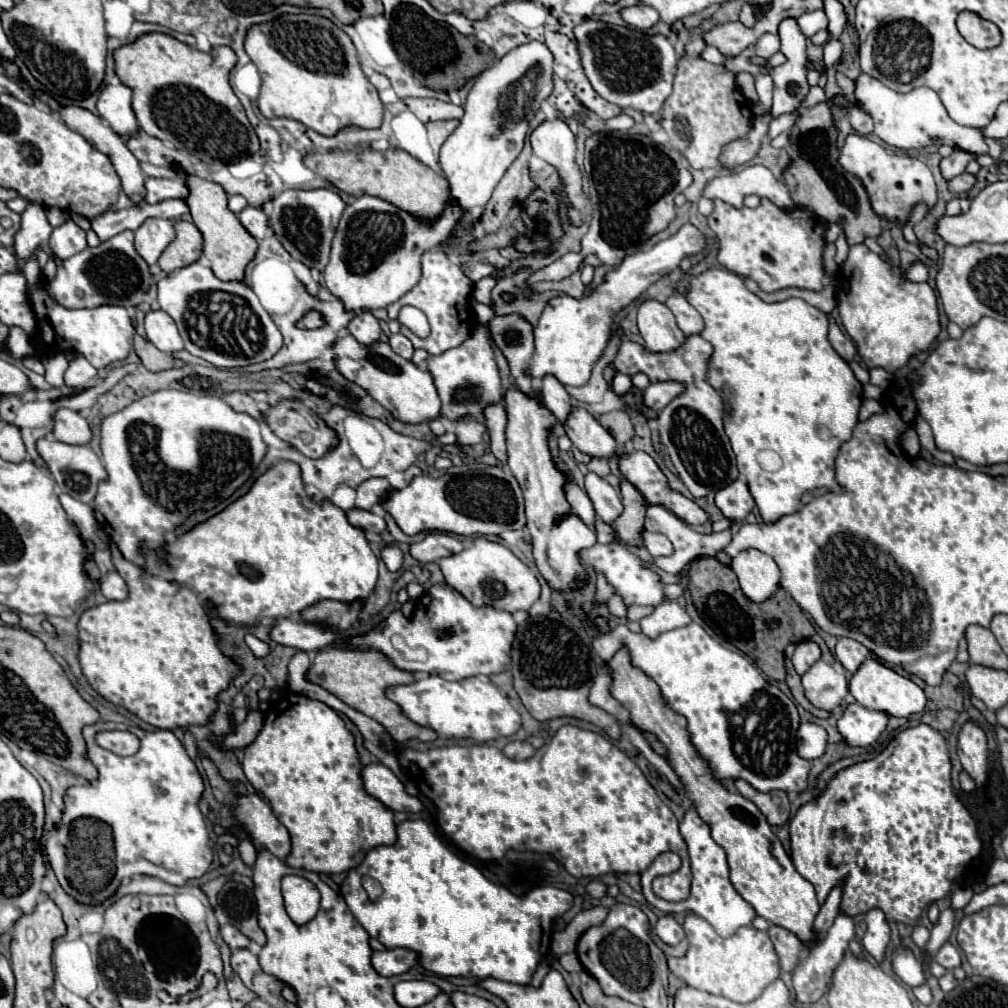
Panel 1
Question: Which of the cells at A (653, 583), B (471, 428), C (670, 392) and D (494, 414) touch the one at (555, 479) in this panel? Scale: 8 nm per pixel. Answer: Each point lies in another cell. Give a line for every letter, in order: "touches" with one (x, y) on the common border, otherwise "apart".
A: touches (581, 549)
B: apart
C: apart
D: touches (505, 434)

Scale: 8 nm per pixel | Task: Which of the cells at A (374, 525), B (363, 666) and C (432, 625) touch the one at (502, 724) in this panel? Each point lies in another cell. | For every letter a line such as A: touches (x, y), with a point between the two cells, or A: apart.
A: apart
B: touches (402, 708)
C: touches (444, 678)

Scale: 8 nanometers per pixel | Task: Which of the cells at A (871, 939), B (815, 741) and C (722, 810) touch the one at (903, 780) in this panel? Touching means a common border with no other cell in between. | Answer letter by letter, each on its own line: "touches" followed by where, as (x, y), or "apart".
A: touches (873, 909)
B: apart
C: touches (803, 877)

